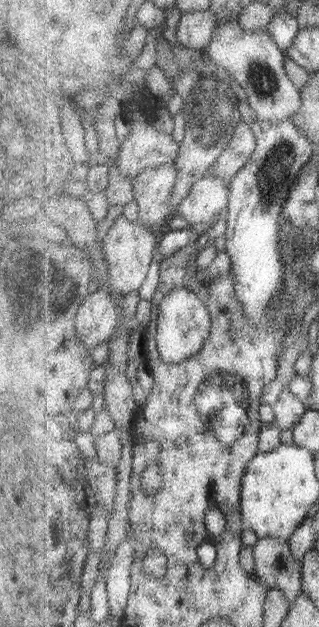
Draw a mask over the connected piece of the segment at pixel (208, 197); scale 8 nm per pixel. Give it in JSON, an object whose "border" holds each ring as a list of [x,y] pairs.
{"border":[[[205,176],[194,185],[192,192],[178,205],[179,213],[194,227],[198,223],[209,223],[215,215],[221,217],[229,211],[231,186],[219,176]]]}

